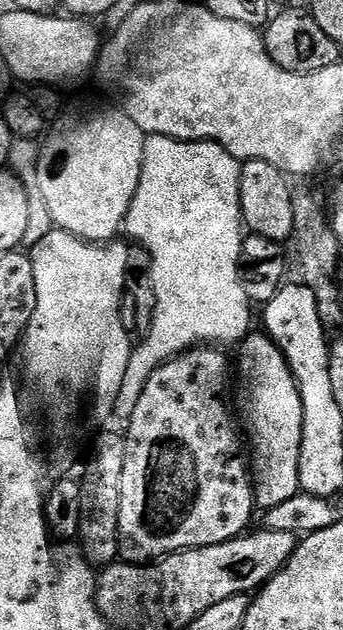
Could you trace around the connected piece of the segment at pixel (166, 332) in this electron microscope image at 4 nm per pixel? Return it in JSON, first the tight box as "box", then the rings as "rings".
{"box":[114,136,253,421],"rings":[[[147,136],[145,150],[143,151],[143,165],[141,166],[141,182],[137,186],[137,194],[129,206],[125,232],[128,232],[134,243],[142,246],[151,255],[151,273],[153,274],[153,290],[157,290],[157,310],[153,314],[151,328],[142,337],[143,341],[136,343],[131,349],[129,366],[125,366],[125,378],[121,381],[121,390],[117,390],[115,399],[114,419],[130,421],[133,410],[137,410],[137,401],[141,398],[141,390],[145,390],[145,382],[167,360],[188,352],[196,346],[224,346],[223,344],[235,344],[247,339],[251,328],[251,311],[253,305],[245,294],[245,286],[241,286],[241,274],[239,273],[239,259],[241,258],[241,246],[245,235],[243,211],[239,205],[239,169],[240,161],[236,160],[229,150],[225,150],[220,144],[214,144],[212,140],[174,140],[168,136]]]}

